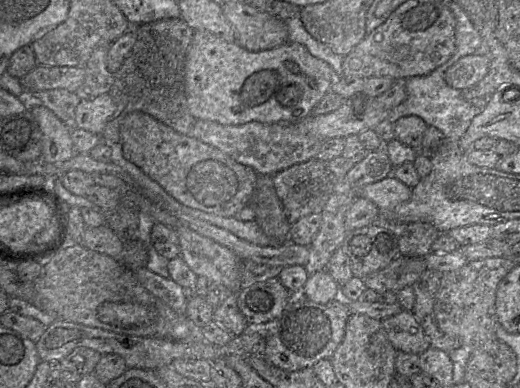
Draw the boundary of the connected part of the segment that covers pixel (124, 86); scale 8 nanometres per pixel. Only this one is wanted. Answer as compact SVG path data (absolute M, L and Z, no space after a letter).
M181 17L161 19L134 28L136 42L122 66L114 73L109 94L115 102L116 111L101 135L103 141L109 144L121 142L121 122L132 112L149 114L175 131L193 137L198 120L188 109L185 66L194 29Z

